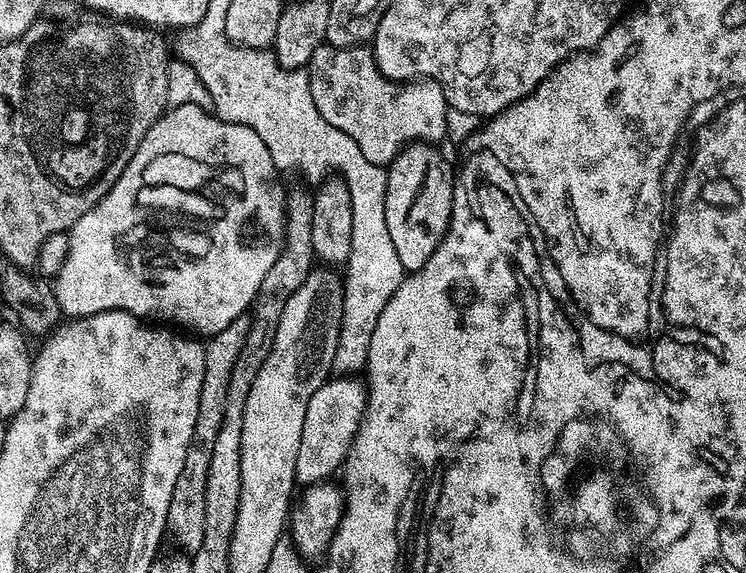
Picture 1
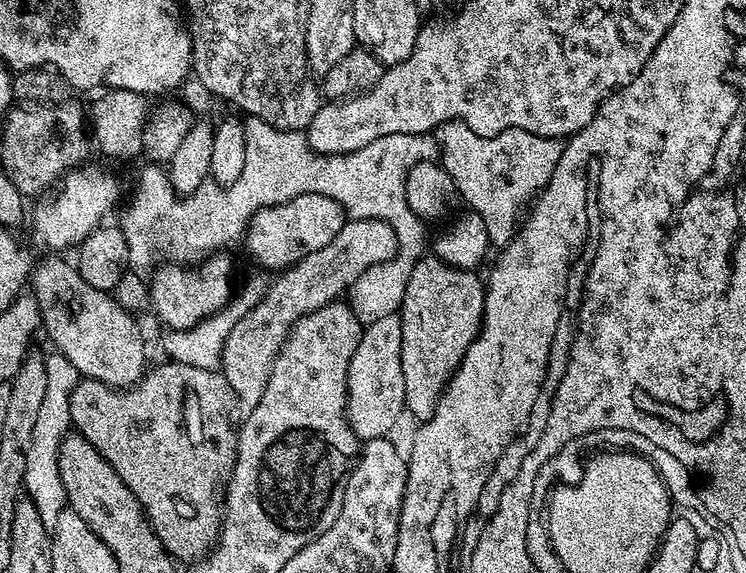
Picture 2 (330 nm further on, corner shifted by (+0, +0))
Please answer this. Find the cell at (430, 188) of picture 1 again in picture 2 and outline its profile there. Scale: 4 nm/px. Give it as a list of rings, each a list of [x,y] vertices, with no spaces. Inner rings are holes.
[[[426,254],[414,266],[414,270],[410,274],[410,282],[406,282],[406,294],[402,298],[402,306],[399,310],[399,318],[402,322],[402,386],[404,387],[404,406],[407,415],[413,416],[416,422],[429,420],[434,414],[436,404],[440,400],[444,387],[452,381],[452,376],[456,373],[456,367],[462,362],[462,358],[466,354],[466,350],[470,346],[470,342],[474,342],[474,338],[480,332],[480,323],[484,320],[484,290],[485,281],[476,277],[475,271],[466,268],[455,268],[453,264],[448,264],[444,260],[439,260],[434,254]]]

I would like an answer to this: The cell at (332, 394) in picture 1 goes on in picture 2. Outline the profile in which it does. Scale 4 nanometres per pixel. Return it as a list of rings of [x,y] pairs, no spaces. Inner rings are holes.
[[[399,315],[387,316],[381,318],[379,322],[367,325],[361,331],[360,341],[358,346],[354,350],[354,358],[350,358],[350,370],[348,371],[348,407],[346,409],[348,413],[348,427],[352,429],[352,433],[356,436],[356,439],[363,442],[366,440],[379,440],[389,435],[388,431],[396,424],[396,419],[401,415],[405,415],[406,409],[404,406],[404,387],[402,386],[402,322]]]

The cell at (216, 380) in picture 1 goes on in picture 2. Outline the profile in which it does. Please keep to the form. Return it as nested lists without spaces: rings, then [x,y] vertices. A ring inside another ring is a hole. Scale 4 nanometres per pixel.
[[[349,219],[329,245],[283,269],[277,275],[280,277],[265,287],[263,298],[246,315],[238,318],[234,330],[230,330],[220,359],[226,382],[230,382],[241,405],[251,406],[260,401],[280,347],[288,340],[288,331],[306,314],[339,301],[348,287],[370,270],[370,266],[392,259],[396,246],[394,230],[386,222]]]

